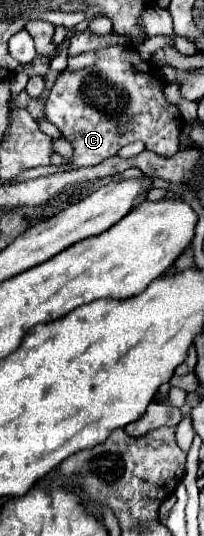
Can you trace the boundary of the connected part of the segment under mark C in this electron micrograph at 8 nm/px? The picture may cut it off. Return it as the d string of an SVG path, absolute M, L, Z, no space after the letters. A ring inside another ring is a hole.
M107 47L107 49L99 49L97 51L99 59L93 65L93 69L83 69L83 71L63 71L51 93L49 99L45 101L45 117L61 131L61 135L73 145L73 157L65 159L59 165L59 171L71 171L71 169L79 169L79 167L91 167L91 165L99 165L101 161L113 157L119 153L121 147L125 147L127 143L133 141L143 141L145 147L149 151L155 151L159 155L173 155L179 151L179 133L181 133L181 113L175 105L171 105L165 97L163 97L163 85L165 79L161 81L161 75L157 73L157 69L151 63L141 61L139 53L135 51L135 47ZM129 119L133 119L129 131L119 137L115 135L117 125L127 123Z

